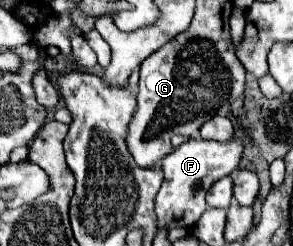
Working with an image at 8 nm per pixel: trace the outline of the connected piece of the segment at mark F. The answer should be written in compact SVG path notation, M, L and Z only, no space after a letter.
M190 138L182 146L178 146L170 156L162 160L164 182L156 196L156 214L158 214L158 228L174 228L186 214L186 222L198 222L198 218L206 210L206 190L214 184L220 176L232 174L242 158L244 140L232 138L226 142L216 140L194 140Z

